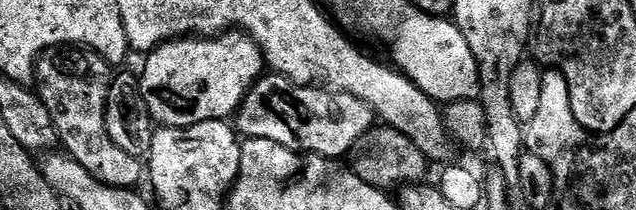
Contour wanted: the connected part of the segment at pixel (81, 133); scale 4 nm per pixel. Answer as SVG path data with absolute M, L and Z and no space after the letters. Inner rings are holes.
M63 45L49 47L38 56L32 83L38 100L44 109L48 109L48 117L52 117L61 150L84 165L84 169L88 169L96 181L134 189L144 179L143 160L124 153L124 149L120 149L120 145L108 137L106 128L106 98L115 74L110 62L91 47Z

